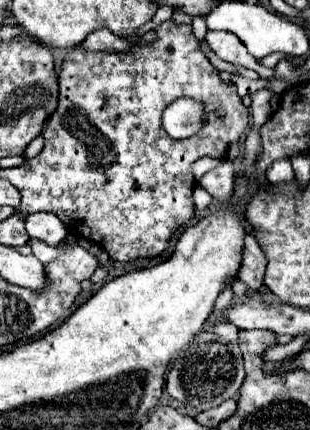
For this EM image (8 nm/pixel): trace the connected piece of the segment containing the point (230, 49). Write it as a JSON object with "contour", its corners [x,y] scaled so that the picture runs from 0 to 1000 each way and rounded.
{"contour":[[[668,70],[661,84],[668,102],[681,107],[681,116],[726,144],[745,149],[777,149],[790,158],[829,163],[842,181],[874,181],[881,163],[842,153],[790,112],[790,102],[777,102],[777,93],[752,79],[752,74],[719,74],[719,70]]]}

